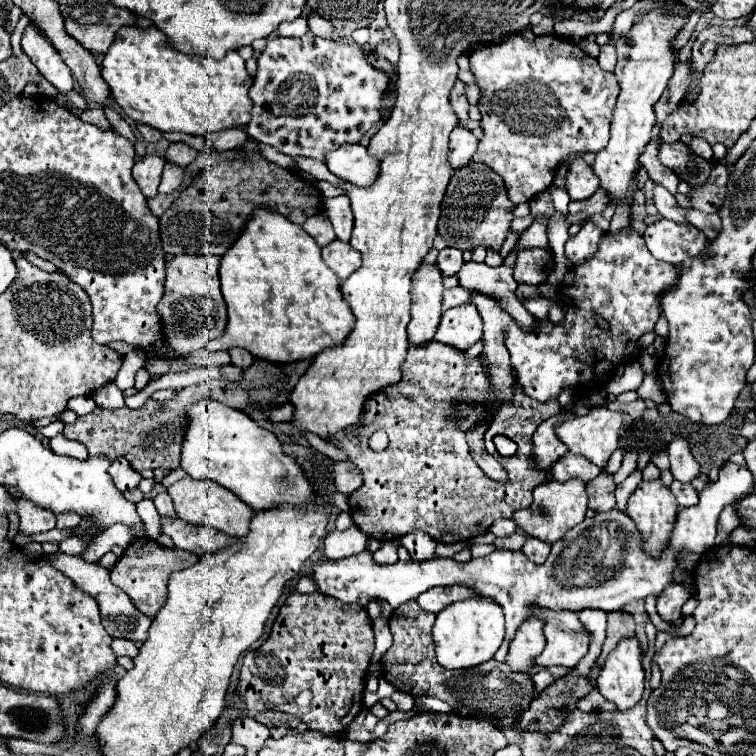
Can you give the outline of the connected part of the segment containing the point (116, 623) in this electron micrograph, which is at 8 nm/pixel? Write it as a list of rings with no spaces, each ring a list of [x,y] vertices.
[[[59,552],[59,554],[45,554],[43,558],[45,558],[53,568],[57,568],[57,570],[63,572],[65,576],[69,576],[69,578],[75,582],[77,588],[81,588],[83,592],[91,594],[91,596],[97,600],[99,610],[101,610],[101,620],[103,620],[103,626],[105,626],[105,630],[109,632],[109,636],[113,636],[113,638],[129,638],[129,640],[133,640],[133,642],[145,642],[147,630],[149,630],[149,626],[151,626],[151,620],[149,620],[145,614],[141,614],[141,612],[133,606],[131,598],[129,598],[121,588],[117,588],[117,586],[109,580],[109,570],[105,570],[105,568],[99,566],[99,564],[89,564],[89,562],[85,562],[85,560],[79,558],[79,556],[67,556],[67,554],[63,554],[63,552]]]

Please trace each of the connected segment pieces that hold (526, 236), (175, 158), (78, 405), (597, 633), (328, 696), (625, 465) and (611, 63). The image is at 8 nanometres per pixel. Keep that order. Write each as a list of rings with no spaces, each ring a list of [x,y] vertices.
[[[535,220],[523,234],[521,238],[517,240],[517,248],[515,250],[521,250],[521,248],[531,248],[531,246],[541,246],[541,248],[547,250],[551,256],[554,257],[554,252],[547,242],[547,222],[545,220]]]
[[[173,142],[167,150],[167,160],[171,160],[173,164],[181,164],[181,166],[189,166],[195,158],[199,156],[199,150],[183,144],[183,142]]]
[[[77,396],[77,398],[71,398],[69,404],[67,404],[67,408],[69,408],[69,410],[75,410],[79,416],[81,416],[81,414],[89,414],[96,406],[93,398],[89,396]]]
[[[581,610],[579,618],[583,620],[583,624],[587,626],[587,630],[591,632],[591,648],[589,654],[591,658],[597,658],[601,652],[601,644],[605,640],[605,630],[607,630],[607,614],[601,610]]]
[[[321,592],[291,594],[279,610],[271,636],[253,652],[243,658],[241,678],[237,690],[243,694],[249,714],[255,716],[263,710],[283,710],[301,718],[311,730],[325,734],[341,734],[359,716],[363,708],[365,676],[375,650],[373,626],[367,610],[355,604],[341,604]]]
[[[625,452],[623,462],[621,462],[621,468],[619,468],[619,472],[615,474],[615,482],[621,484],[621,482],[635,470],[635,466],[637,466],[637,454],[635,454],[635,452]]]
[[[605,44],[601,46],[601,54],[599,54],[599,66],[607,72],[613,72],[615,68],[615,62],[617,62],[617,56],[615,56],[615,48],[611,44]]]

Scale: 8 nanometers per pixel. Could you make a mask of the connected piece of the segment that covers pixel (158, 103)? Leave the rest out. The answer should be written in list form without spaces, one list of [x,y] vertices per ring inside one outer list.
[[[125,26],[109,46],[101,64],[101,74],[111,88],[113,100],[129,118],[161,132],[185,132],[197,136],[249,124],[249,90],[253,82],[237,50],[229,50],[223,60],[167,50],[169,48],[161,46],[161,32],[155,26]]]

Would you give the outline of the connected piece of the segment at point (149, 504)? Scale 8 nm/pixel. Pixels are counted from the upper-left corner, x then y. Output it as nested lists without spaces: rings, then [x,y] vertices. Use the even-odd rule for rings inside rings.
[[[143,499],[137,505],[137,512],[145,524],[147,537],[156,540],[161,534],[160,516],[151,499]]]

